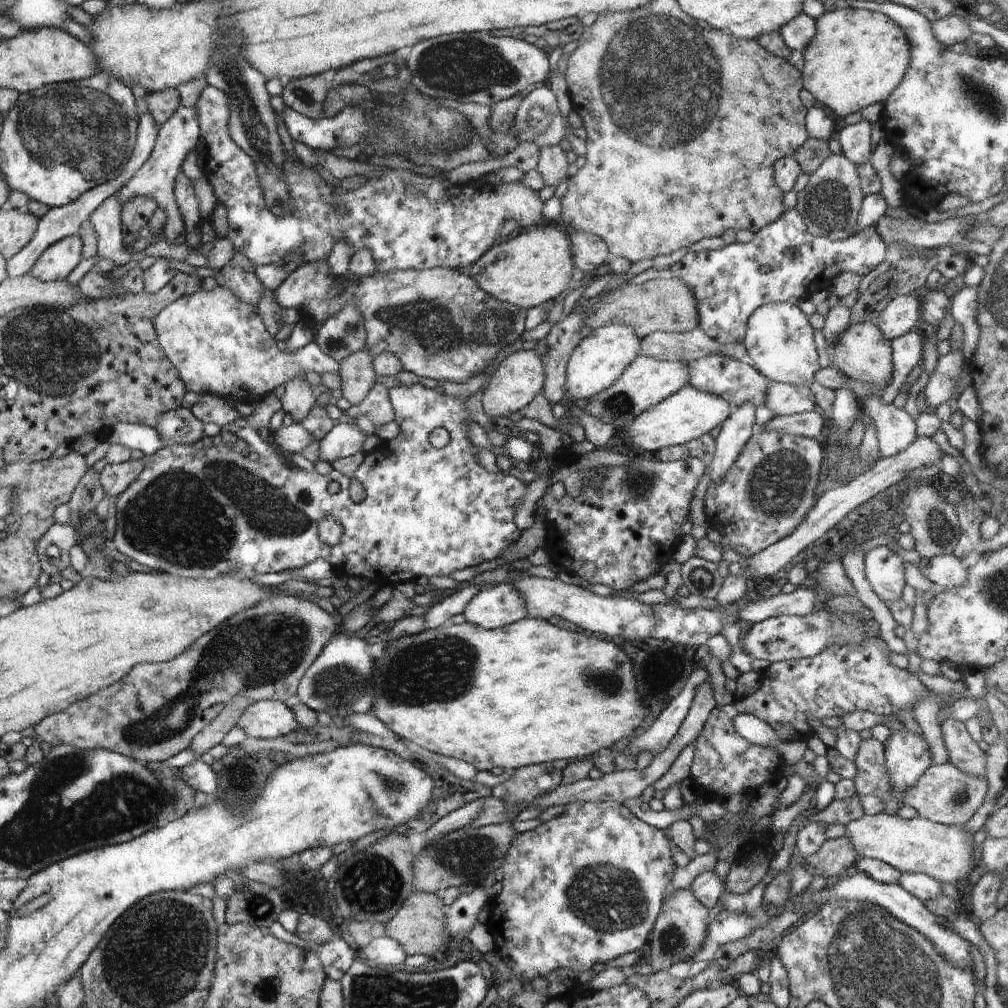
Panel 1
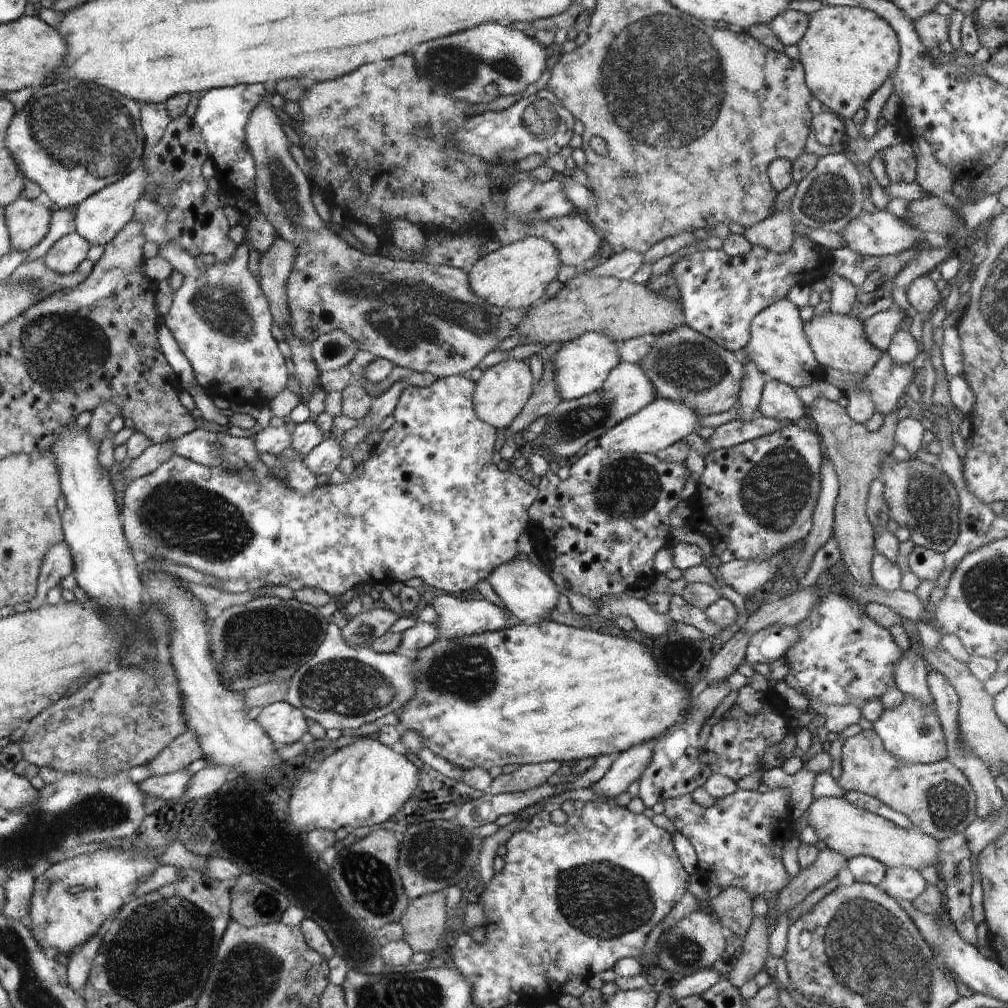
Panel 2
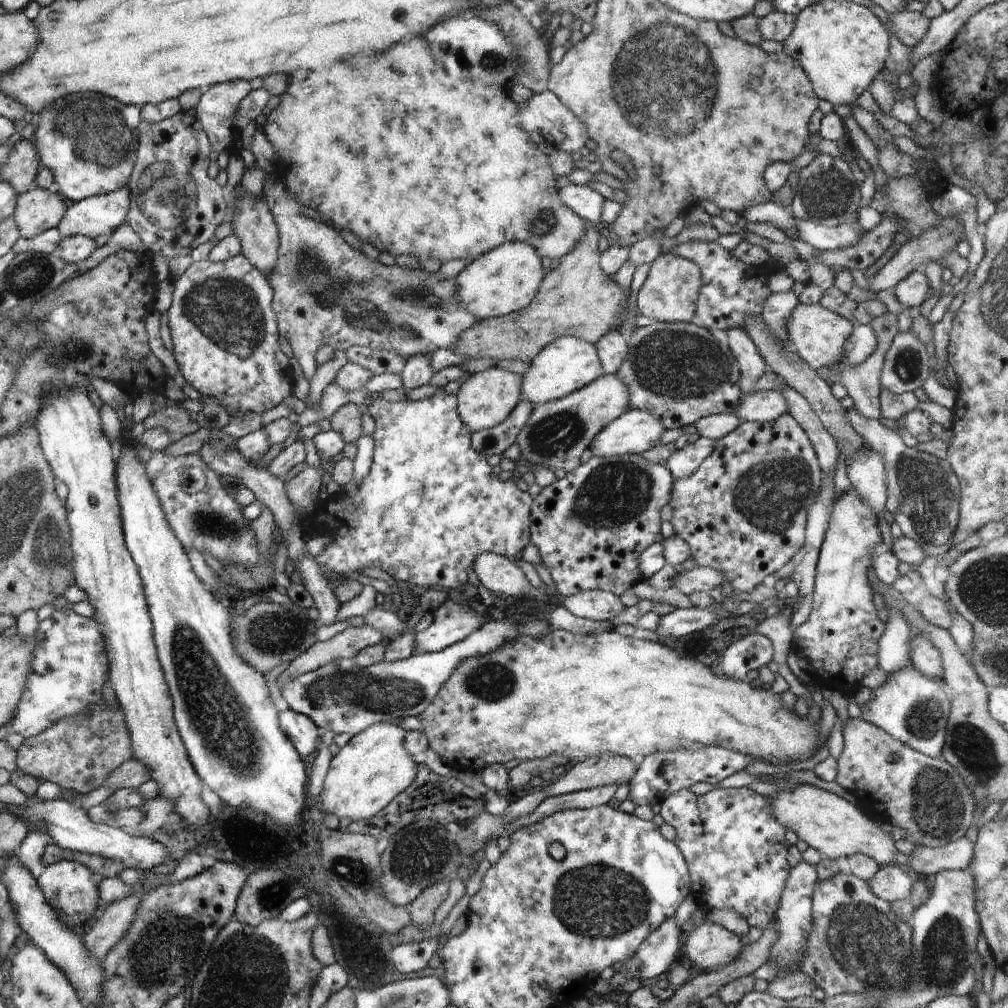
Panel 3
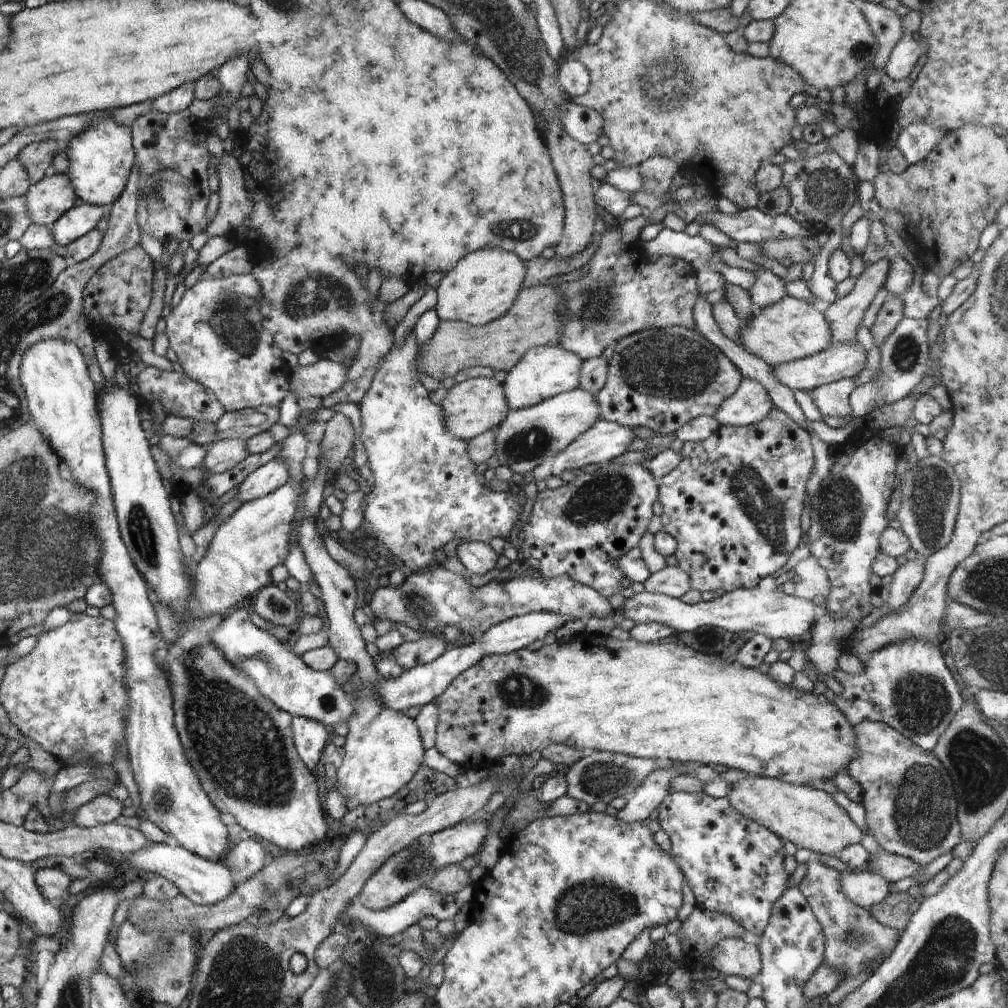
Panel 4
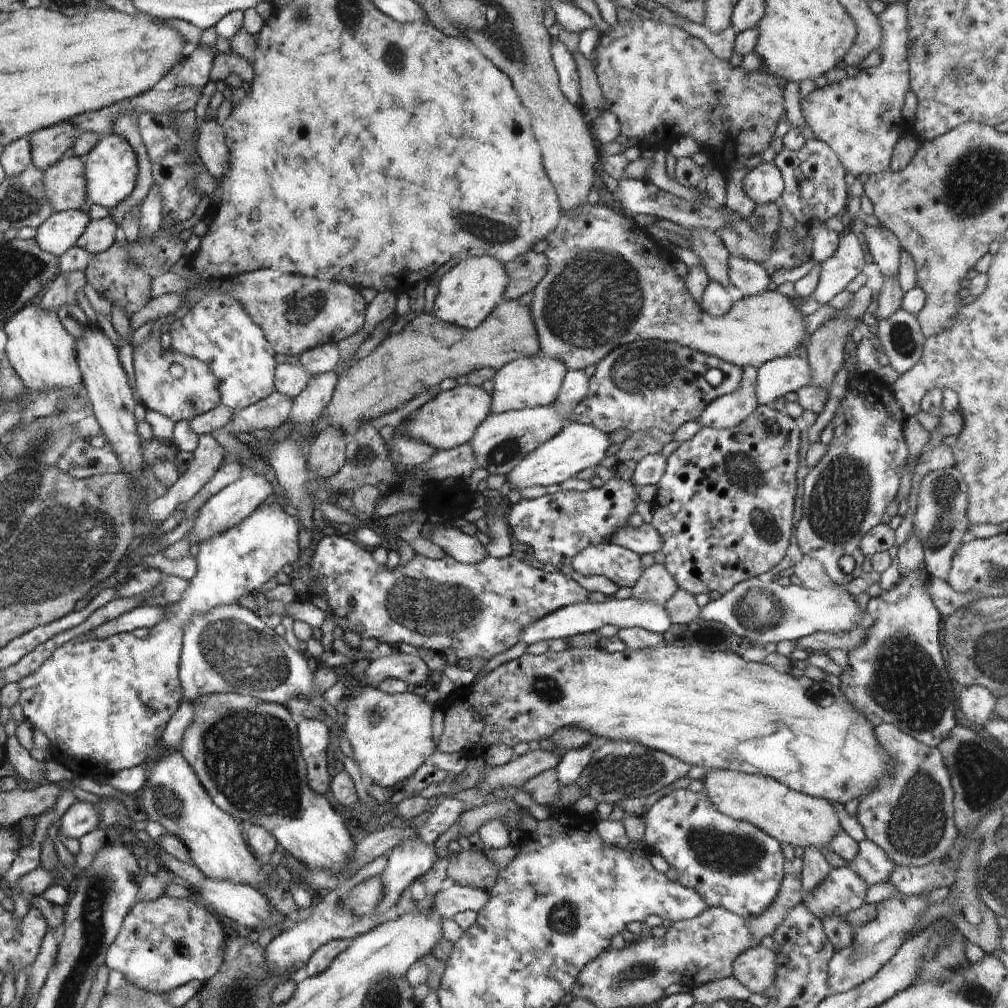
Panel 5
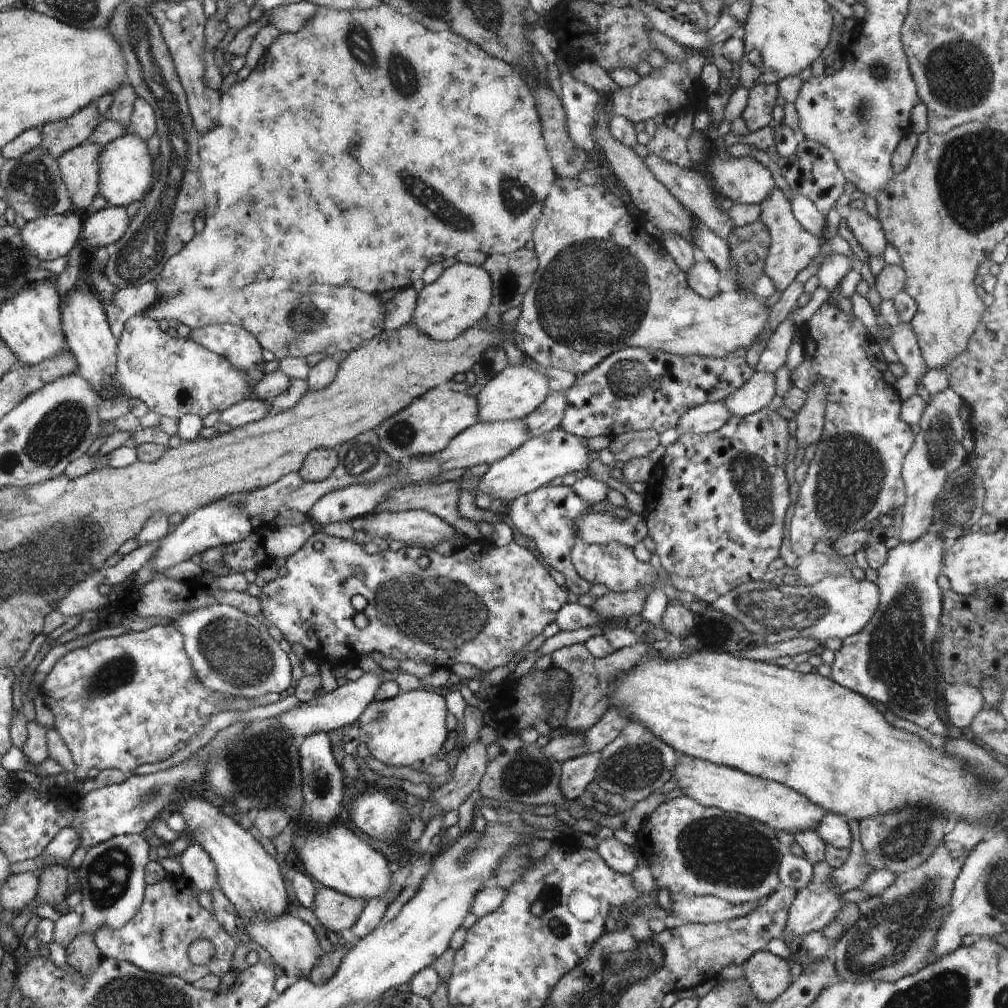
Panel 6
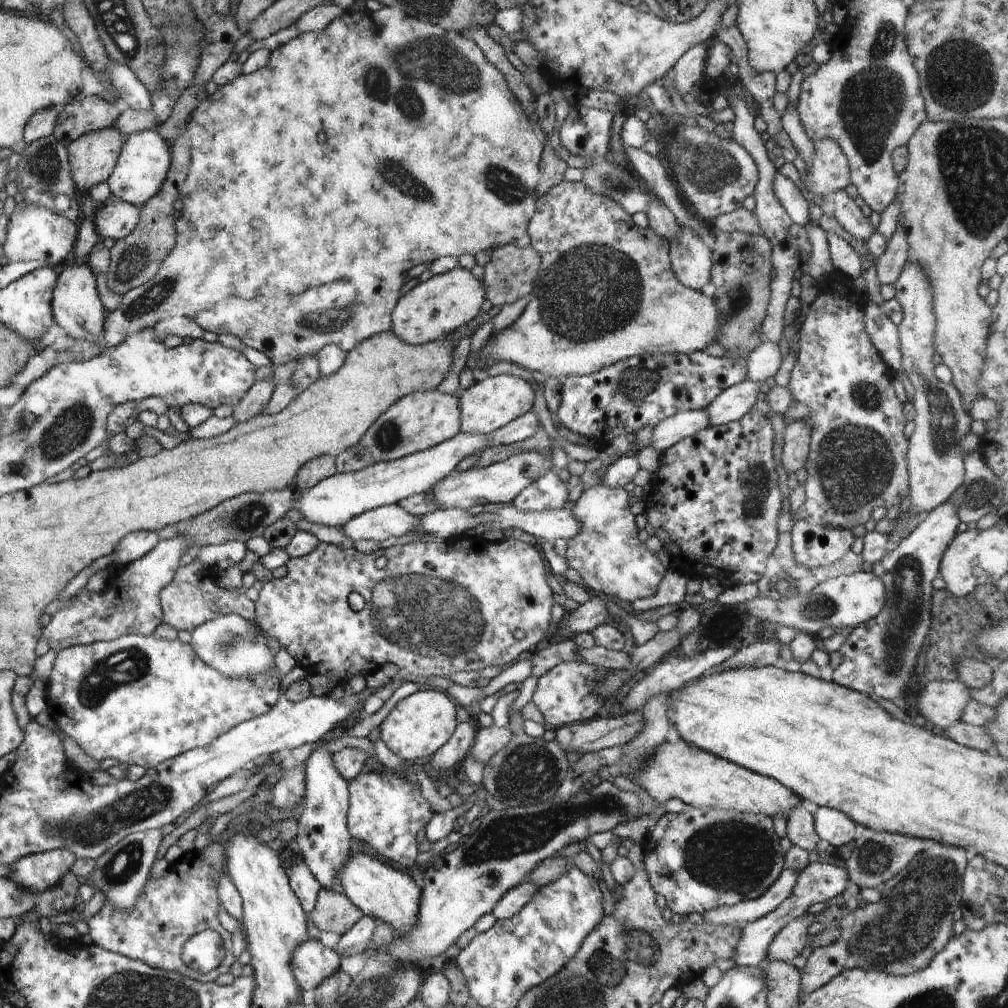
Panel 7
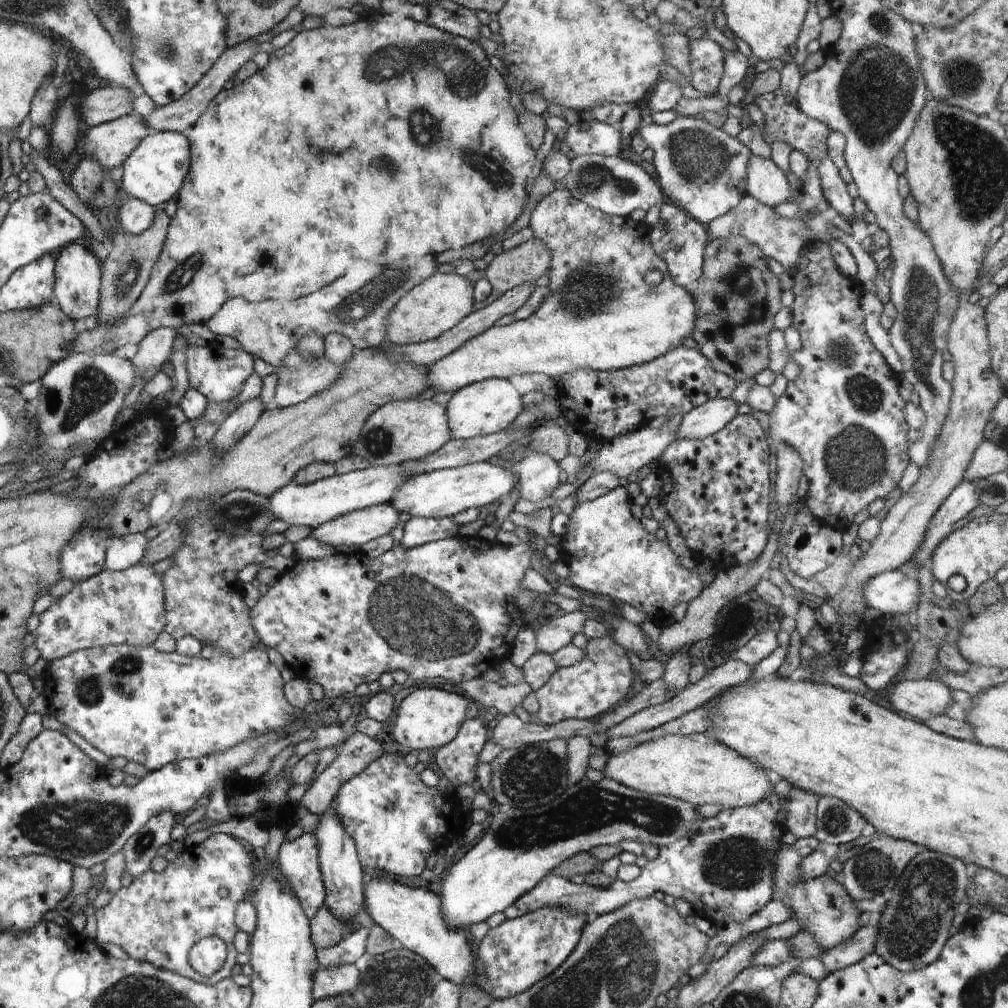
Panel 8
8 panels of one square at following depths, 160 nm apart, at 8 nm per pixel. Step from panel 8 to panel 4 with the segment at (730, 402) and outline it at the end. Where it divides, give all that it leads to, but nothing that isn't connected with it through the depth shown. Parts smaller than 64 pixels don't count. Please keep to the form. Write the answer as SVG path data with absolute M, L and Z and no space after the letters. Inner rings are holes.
M834 343L812 356L792 359L790 363L777 365L777 368L773 370L773 375L779 383L793 391L800 389L809 392L816 387L858 375L866 366L866 360L863 346L860 343Z

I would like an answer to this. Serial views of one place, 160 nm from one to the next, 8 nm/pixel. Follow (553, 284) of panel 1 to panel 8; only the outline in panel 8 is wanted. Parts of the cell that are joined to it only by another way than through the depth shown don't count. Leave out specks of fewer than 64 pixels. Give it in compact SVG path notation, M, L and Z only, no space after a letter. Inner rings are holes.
M453 273L440 274L426 278L421 284L414 286L392 308L388 319L386 342L395 346L408 346L414 343L435 340L448 332L471 314L474 310L474 286L463 275Z

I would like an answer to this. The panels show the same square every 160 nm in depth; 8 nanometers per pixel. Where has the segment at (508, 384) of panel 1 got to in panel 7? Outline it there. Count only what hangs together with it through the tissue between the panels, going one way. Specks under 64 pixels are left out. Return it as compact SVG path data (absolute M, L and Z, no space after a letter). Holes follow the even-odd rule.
M416 391L399 398L368 427L360 444L378 461L393 461L425 451L460 432L460 409L457 394Z

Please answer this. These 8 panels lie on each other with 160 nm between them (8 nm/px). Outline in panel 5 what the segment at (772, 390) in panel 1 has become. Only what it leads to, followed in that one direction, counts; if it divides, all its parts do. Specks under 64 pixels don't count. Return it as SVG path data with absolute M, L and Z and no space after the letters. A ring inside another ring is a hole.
M754 367L742 369L741 385L734 392L715 398L704 407L697 418L702 427L727 429L736 426L758 406L755 397L757 370Z

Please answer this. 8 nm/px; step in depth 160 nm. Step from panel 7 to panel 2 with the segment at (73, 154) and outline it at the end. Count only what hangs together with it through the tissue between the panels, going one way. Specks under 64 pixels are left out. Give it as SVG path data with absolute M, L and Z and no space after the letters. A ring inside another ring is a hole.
M20 196L5 206L6 224L12 249L30 251L50 231L51 212L34 199Z

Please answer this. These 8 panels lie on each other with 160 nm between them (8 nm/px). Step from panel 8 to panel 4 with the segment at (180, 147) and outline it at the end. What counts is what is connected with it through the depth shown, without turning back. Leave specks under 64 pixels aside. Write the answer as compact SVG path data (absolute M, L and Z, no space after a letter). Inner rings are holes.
M101 119L63 145L70 161L66 175L71 180L79 202L108 207L122 197L136 158L132 139L130 126L116 124L110 119Z

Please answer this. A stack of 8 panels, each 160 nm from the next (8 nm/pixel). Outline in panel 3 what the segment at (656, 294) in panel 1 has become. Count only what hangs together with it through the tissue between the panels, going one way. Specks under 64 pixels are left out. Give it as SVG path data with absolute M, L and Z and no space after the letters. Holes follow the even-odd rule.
M584 222L584 236L564 258L560 259L557 268L545 273L534 300L526 308L498 318L478 319L474 326L459 336L451 350L466 359L490 358L496 361L524 360L524 362L530 362L547 344L566 335L596 344L605 332L610 331L612 327L618 329L627 317L632 316L632 313L627 312L629 294L626 295L620 285L614 281L613 276L604 273L599 265L598 239L600 234L598 227L591 222ZM620 311L623 312L623 318L618 321L617 314Z

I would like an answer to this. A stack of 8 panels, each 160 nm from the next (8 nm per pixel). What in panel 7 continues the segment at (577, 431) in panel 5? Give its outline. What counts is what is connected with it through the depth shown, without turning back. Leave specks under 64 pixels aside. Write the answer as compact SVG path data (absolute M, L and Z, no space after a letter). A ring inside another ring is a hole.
M526 451L488 466L472 467L462 471L454 469L443 479L435 482L427 492L432 493L435 508L440 510L457 508L468 511L471 506L476 504L508 504L524 490L524 487L534 482L551 467L552 460L547 459L539 451Z

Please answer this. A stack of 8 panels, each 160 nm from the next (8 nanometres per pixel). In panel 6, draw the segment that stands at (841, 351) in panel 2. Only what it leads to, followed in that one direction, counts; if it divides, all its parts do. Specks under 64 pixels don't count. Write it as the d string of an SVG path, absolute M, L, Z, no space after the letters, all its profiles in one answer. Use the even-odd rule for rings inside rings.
M564 177L562 180L557 178L546 195L543 211L531 239L535 244L534 252L538 266L527 294L523 296L521 314L515 322L515 344L524 356L531 357L544 369L554 367L575 375L581 375L598 366L609 354L624 347L638 347L678 356L700 355L701 357L718 358L726 356L730 354L729 352L734 352L738 348L749 347L764 332L764 325L770 310L770 307L767 310L764 308L764 299L754 293L750 294L750 292L736 289L720 291L712 298L700 296L693 288L690 288L685 272L676 264L676 261L670 256L660 240L647 233L642 222L634 220L628 214L622 199L612 194L609 189L599 182L595 185L585 185L576 177L573 179Z

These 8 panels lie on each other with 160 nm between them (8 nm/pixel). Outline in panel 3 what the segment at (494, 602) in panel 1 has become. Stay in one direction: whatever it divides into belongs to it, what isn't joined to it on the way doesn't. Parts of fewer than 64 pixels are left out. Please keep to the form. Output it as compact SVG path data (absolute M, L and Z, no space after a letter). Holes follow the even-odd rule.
M449 593L443 604L432 612L434 622L425 630L415 633L414 653L435 653L463 641L494 615L486 612L482 616L468 608L466 603L462 608L454 601L455 598L455 594Z

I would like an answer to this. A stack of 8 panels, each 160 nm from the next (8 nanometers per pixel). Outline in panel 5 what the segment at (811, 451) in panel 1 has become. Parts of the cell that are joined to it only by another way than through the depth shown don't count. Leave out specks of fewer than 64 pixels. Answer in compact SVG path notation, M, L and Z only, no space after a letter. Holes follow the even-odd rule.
M758 405L736 426L727 429L702 427L690 440L681 442L678 448L670 456L667 456L664 474L657 482L657 492L651 503L653 519L650 524L662 537L660 552L664 556L663 565L675 578L679 589L694 596L702 593L708 594L708 592L714 592L714 590L718 594L725 595L735 584L770 571L772 567L775 567L784 558L792 533L794 532L792 515L795 507L794 498L796 498L796 473L798 462L800 462L800 458L798 458L798 452L800 452L800 431L796 421L784 412L778 412L769 405Z

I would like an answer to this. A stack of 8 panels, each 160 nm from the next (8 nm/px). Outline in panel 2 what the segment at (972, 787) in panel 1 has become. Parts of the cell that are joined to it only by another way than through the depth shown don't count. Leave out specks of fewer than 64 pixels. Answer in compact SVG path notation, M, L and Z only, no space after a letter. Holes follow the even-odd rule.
M862 729L842 746L842 773L837 783L844 791L860 791L905 814L912 824L937 841L963 833L977 817L977 796L966 775L950 760L903 763L885 749L874 729Z

